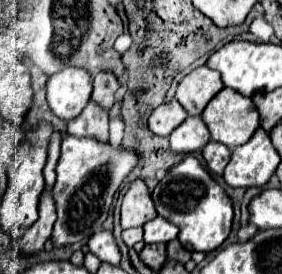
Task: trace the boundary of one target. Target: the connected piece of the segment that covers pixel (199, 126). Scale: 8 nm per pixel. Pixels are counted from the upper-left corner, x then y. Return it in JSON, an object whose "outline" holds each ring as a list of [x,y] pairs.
{"outline":[[[189,116],[171,136],[171,150],[177,154],[193,154],[209,142],[209,130],[199,116]]]}

